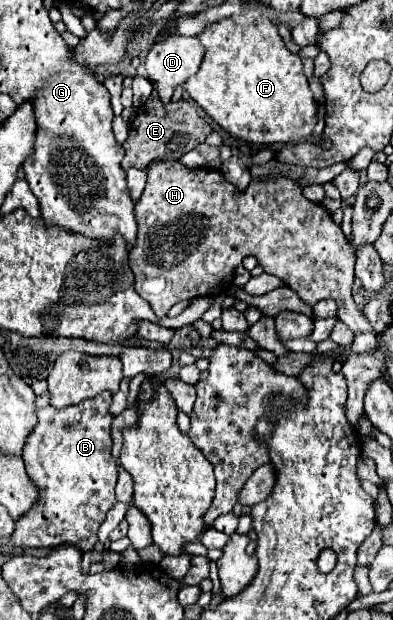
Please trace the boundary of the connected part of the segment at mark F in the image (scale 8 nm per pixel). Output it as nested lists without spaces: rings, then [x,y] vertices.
[[[229,16],[229,20],[221,20],[221,24],[211,24],[199,34],[199,40],[207,52],[199,72],[189,78],[183,88],[225,132],[251,144],[305,142],[311,136],[317,124],[317,102],[303,74],[303,62],[297,54],[287,50],[269,20],[257,20],[257,16]]]

